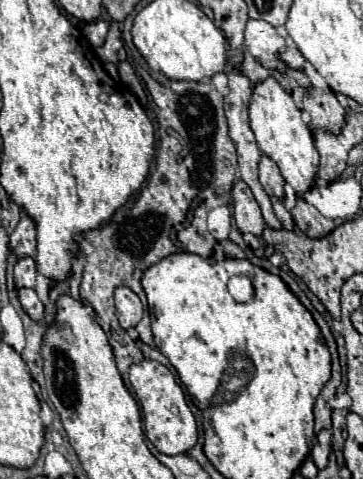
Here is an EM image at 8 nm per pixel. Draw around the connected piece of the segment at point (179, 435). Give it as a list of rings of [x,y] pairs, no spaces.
[[[144,359],[138,365],[132,365],[128,375],[130,375],[130,383],[136,391],[136,397],[140,401],[140,407],[142,407],[144,431],[146,431],[148,441],[160,453],[166,453],[166,455],[186,453],[186,449],[190,449],[190,445],[196,443],[198,429],[196,429],[194,415],[192,415],[190,407],[186,405],[184,393],[182,393],[180,385],[176,383],[176,377],[162,363],[150,361],[150,359]]]

